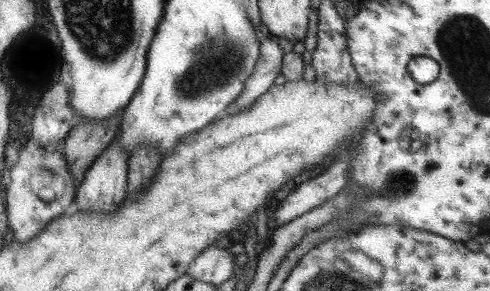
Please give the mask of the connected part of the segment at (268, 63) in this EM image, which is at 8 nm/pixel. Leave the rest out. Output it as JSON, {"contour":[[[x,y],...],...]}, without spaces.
{"contour":[[[275,35],[263,37],[259,44],[259,57],[253,72],[241,90],[241,94],[233,100],[233,104],[225,108],[221,116],[233,115],[247,109],[253,99],[263,95],[273,83],[273,79],[280,74],[281,62],[284,53],[277,43]]]}

